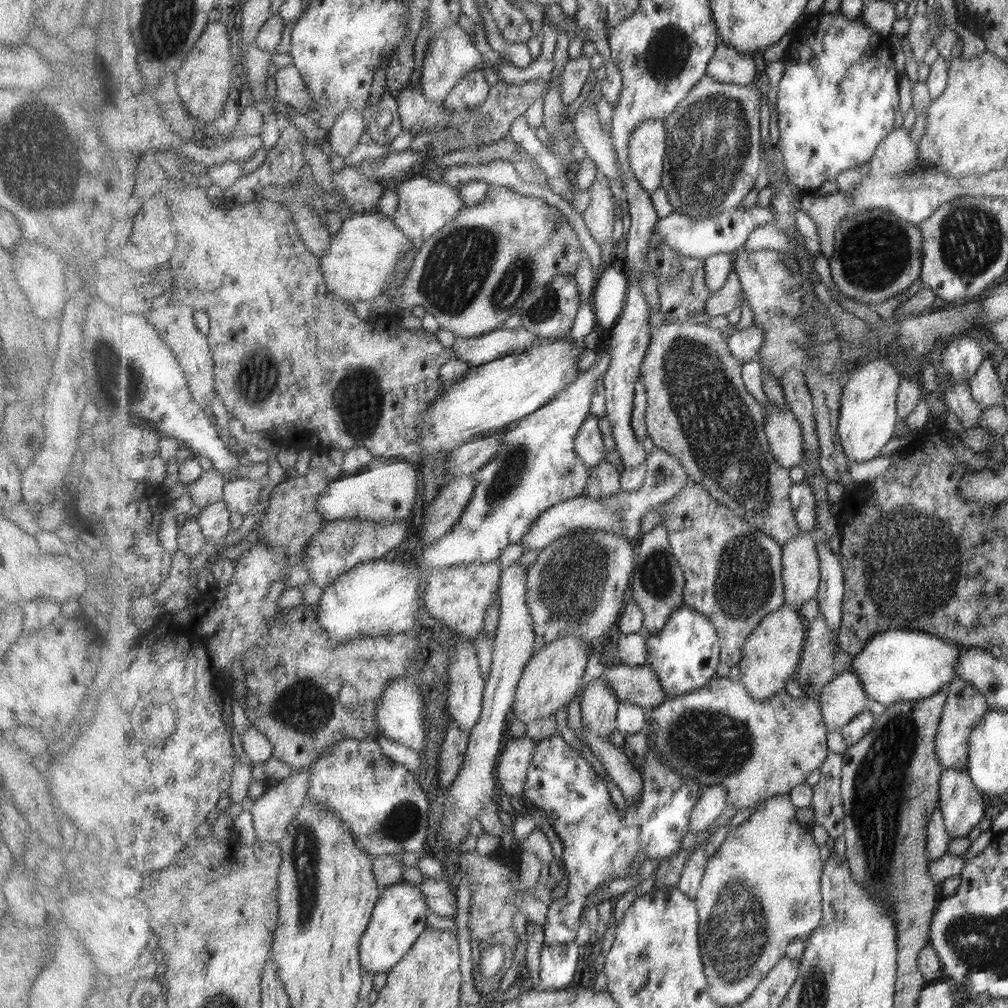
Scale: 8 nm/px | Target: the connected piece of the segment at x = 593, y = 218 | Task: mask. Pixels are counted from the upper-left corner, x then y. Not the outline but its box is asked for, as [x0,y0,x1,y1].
[583,181,615,244]

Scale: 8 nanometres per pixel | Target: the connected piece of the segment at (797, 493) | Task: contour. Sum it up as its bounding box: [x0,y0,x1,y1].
[790,480,817,532]

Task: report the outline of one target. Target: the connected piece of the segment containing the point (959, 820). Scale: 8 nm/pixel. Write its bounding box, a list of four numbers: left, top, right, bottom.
[939,768,990,838]

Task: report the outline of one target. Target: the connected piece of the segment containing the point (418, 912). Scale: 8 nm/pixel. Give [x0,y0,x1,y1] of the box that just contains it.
[360,882,430,973]

